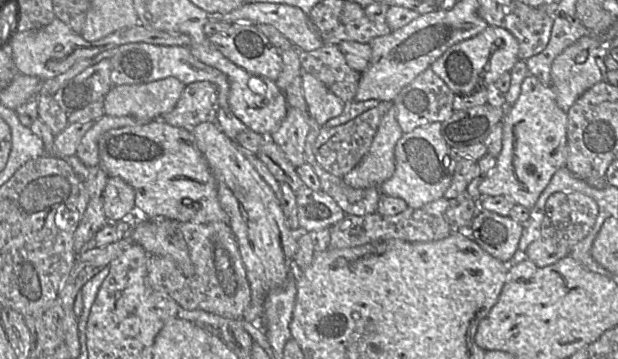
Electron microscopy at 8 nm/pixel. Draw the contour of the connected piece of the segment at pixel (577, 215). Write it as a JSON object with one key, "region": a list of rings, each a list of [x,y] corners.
{"region":[[[556,192],[552,194],[546,201],[540,235],[528,245],[525,251],[527,258],[537,266],[545,267],[569,255],[573,246],[590,232],[598,212],[596,201],[581,192]]]}

